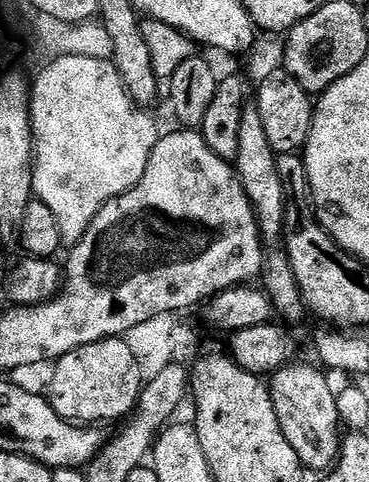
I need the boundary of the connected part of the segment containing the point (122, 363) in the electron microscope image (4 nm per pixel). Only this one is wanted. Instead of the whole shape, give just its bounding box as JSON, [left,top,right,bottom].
[47,337,143,423]

